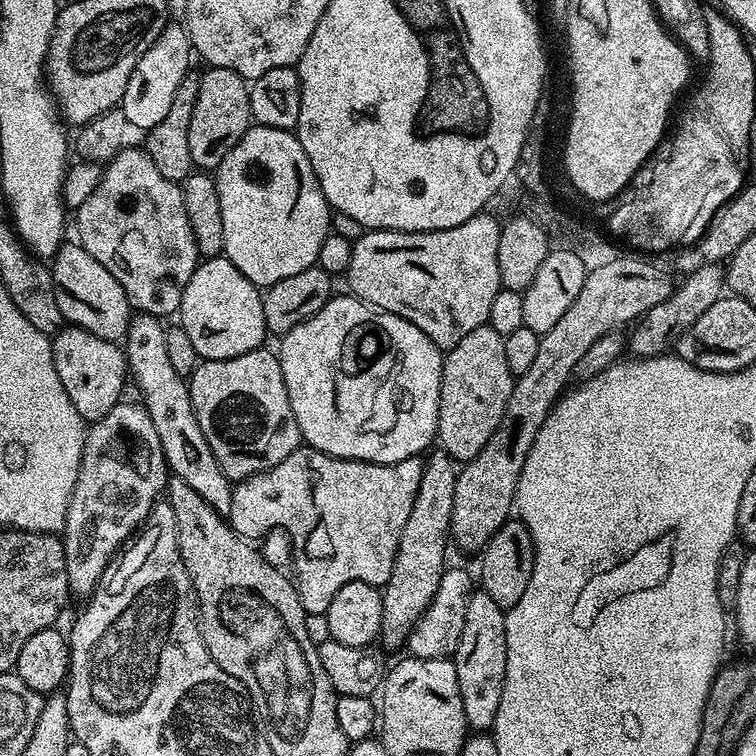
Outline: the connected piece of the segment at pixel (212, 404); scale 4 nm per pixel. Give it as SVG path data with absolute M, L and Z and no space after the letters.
M268 346L250 350L246 354L238 354L238 358L225 360L201 359L191 376L187 377L190 390L190 402L194 406L194 414L198 418L198 426L202 426L202 434L206 434L206 442L210 442L210 450L214 450L214 458L218 458L218 466L233 482L244 480L267 468L278 466L286 454L301 447L298 418L294 418L294 410L290 406L290 394L286 394L286 382L282 378L280 357Z

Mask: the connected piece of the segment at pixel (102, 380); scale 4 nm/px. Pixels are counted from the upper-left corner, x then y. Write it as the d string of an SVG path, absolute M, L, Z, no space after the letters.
M65 326L56 333L52 340L52 353L54 354L54 370L58 370L58 378L62 378L62 386L66 394L70 394L70 402L74 402L74 410L86 422L101 420L116 404L121 403L124 392L124 379L129 379L128 361L124 349L115 340L98 338L98 334L90 334L86 330L75 326Z

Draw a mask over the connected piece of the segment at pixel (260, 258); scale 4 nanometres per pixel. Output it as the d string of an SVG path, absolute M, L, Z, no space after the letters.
M259 126L249 128L246 134L242 134L238 146L234 146L234 150L230 150L226 158L222 158L222 162L214 170L214 179L218 186L218 202L222 205L223 255L227 256L230 262L234 262L234 266L238 266L238 270L242 270L242 274L246 274L246 278L250 278L252 284L263 290L274 282L282 282L282 278L290 278L293 274L298 274L316 264L318 250L322 250L322 242L330 234L330 209L328 200L322 194L322 186L310 166L310 158L306 158L306 150L302 150L302 146L296 141L295 135L290 134L289 129Z

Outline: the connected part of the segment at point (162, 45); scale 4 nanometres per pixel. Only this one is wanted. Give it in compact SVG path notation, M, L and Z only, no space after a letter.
M170 22L164 27L162 34L154 38L154 46L150 46L150 50L146 50L142 58L138 58L138 66L134 66L130 82L126 82L122 111L133 129L150 129L158 126L162 118L166 118L166 113L174 103L174 94L178 94L178 85L193 67L192 60L194 61L194 49L187 27L183 23Z

